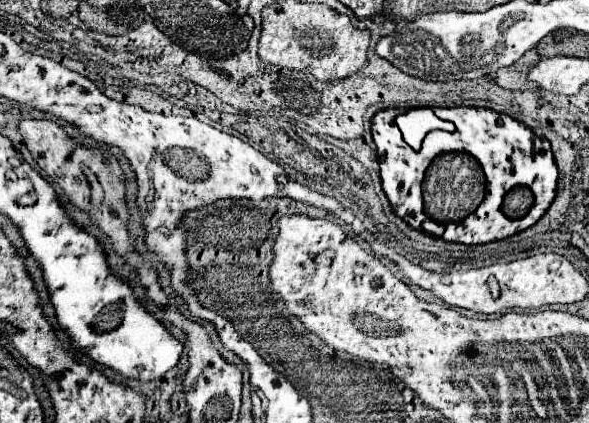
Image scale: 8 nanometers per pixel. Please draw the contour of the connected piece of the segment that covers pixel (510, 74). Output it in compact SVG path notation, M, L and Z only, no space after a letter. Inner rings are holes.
M530 50L522 56L522 60L518 60L518 64L510 68L500 68L496 72L496 82L506 90L536 90L536 86L530 84L528 80L528 72L538 62L540 62L540 56L536 54L536 50Z

